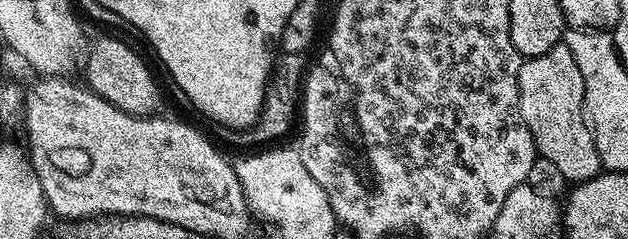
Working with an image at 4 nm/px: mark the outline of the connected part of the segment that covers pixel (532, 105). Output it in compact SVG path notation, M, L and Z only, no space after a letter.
M562 41L546 55L527 58L519 69L519 101L523 121L535 139L537 152L552 163L553 167L570 183L588 181L601 172L600 156L593 139L591 124L586 122L585 79L573 52Z

